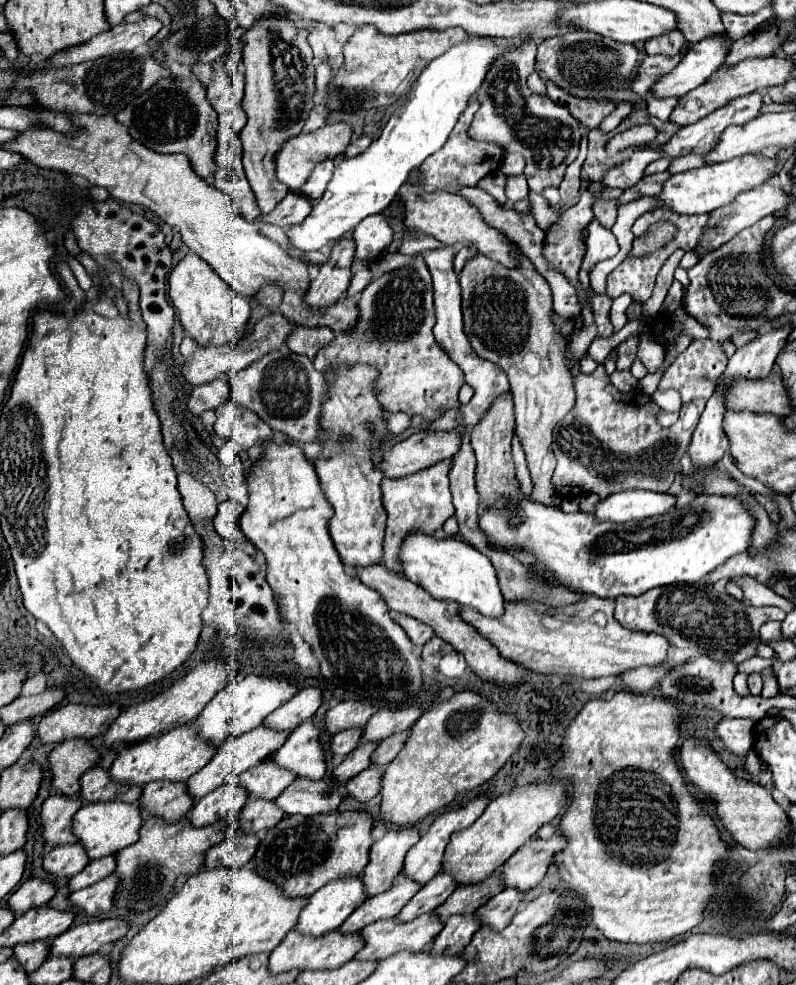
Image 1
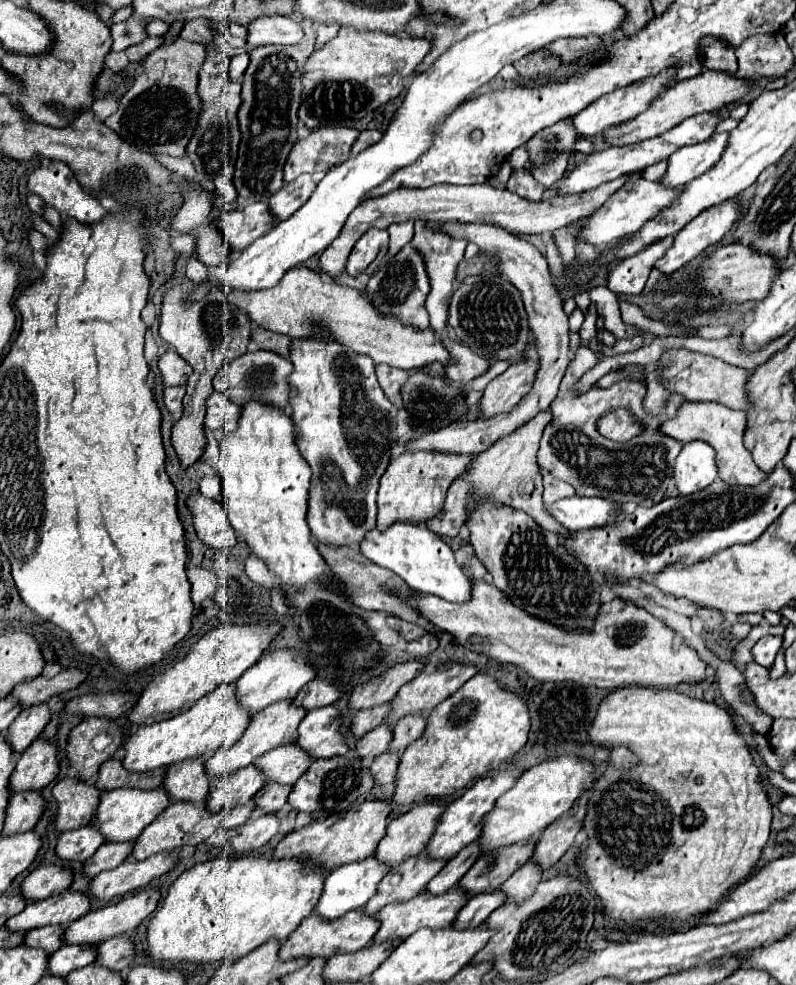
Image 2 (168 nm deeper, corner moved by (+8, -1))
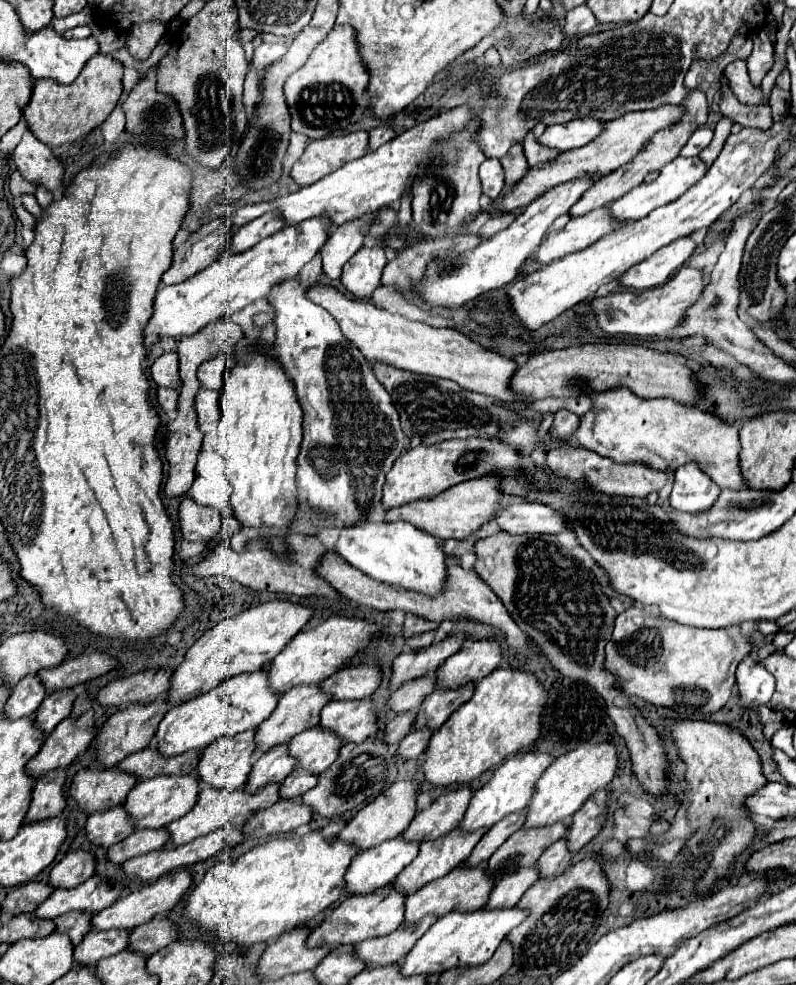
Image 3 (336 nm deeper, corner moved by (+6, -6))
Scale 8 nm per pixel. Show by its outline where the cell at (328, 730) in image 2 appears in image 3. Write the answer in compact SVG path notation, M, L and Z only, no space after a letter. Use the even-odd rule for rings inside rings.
M357 699L357 701L331 701L321 711L321 725L335 731L345 743L361 743L367 737L373 737L379 729L377 725L377 709L371 705L371 699Z

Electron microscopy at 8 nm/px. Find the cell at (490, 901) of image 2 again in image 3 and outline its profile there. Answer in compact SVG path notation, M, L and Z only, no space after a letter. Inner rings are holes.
M535 865L529 867L521 867L519 871L507 875L505 879L501 879L491 897L487 907L511 907L517 905L519 899L523 897L523 893L539 879L539 869Z

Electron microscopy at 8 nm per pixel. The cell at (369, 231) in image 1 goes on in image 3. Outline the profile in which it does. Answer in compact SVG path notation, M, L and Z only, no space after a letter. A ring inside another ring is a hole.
M381 245L377 247L361 247L343 267L341 285L355 299L367 299L381 285L381 271L385 267L385 251Z

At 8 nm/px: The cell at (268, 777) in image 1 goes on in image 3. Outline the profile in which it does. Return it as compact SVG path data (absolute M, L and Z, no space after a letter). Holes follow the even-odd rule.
M321 725L311 727L289 741L289 751L299 759L299 767L305 767L317 775L339 757L341 747L343 741L331 729Z

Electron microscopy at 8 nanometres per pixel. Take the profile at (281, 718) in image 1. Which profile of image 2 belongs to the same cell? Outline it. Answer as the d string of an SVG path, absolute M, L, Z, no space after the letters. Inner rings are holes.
M311 680L307 686L303 686L303 690L293 698L293 704L305 710L315 710L327 704L333 704L337 698L341 696L341 692L337 690L335 684L325 682L325 680Z

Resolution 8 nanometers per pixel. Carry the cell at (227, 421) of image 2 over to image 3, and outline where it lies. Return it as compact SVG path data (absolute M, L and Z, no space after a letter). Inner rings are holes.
M201 387L199 393L197 393L197 397L195 397L195 409L197 409L199 425L219 421L219 415L221 415L221 409L219 409L219 393Z

